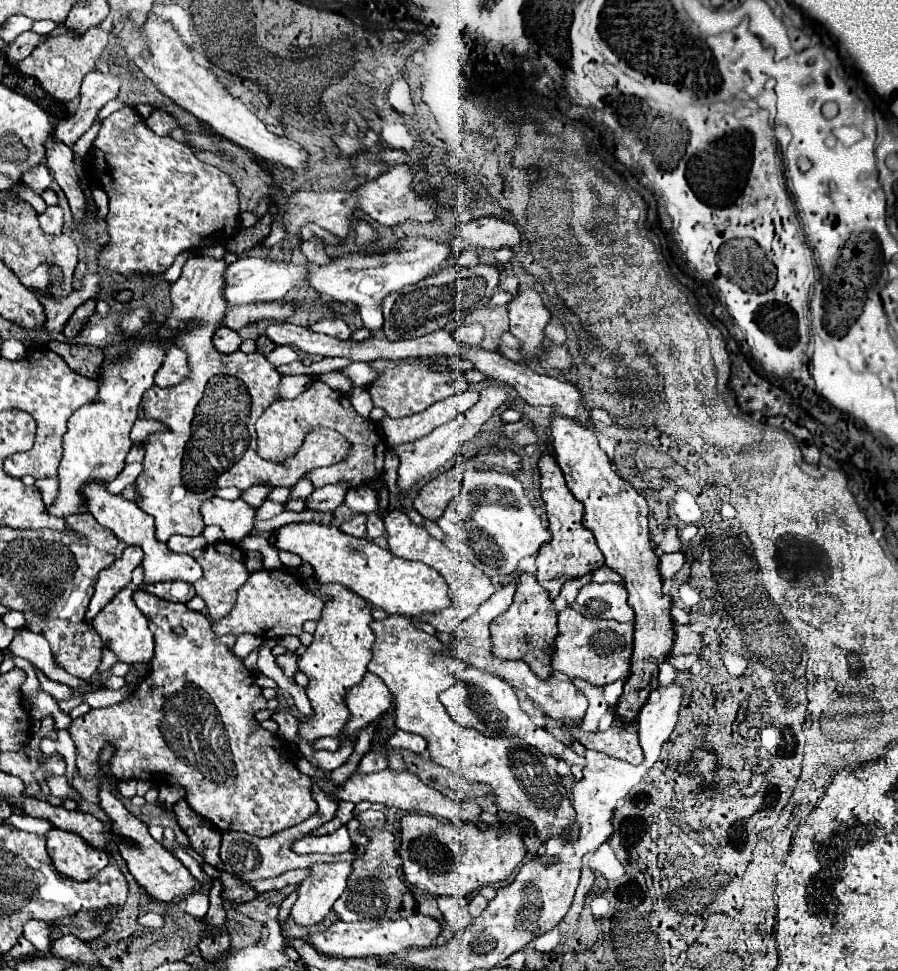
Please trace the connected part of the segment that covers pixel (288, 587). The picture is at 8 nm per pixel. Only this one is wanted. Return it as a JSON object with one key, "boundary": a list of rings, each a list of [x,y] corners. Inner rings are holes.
{"boundary":[[[287,569],[257,571],[251,573],[247,583],[237,591],[237,603],[229,615],[213,621],[213,631],[217,635],[241,635],[253,633],[263,639],[277,639],[285,635],[301,635],[303,623],[307,619],[319,619],[325,603],[311,595],[303,585],[299,575]]]}

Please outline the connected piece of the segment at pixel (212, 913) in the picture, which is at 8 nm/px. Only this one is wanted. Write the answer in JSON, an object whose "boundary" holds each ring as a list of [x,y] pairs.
{"boundary":[[[213,879],[213,887],[211,887],[211,893],[209,893],[209,897],[211,897],[211,907],[209,907],[209,911],[207,911],[207,915],[205,915],[205,919],[213,925],[213,927],[217,927],[219,931],[225,927],[223,923],[225,923],[225,909],[223,909],[223,897],[221,897],[221,893],[223,893],[223,887],[219,885],[221,881],[219,879]]]}

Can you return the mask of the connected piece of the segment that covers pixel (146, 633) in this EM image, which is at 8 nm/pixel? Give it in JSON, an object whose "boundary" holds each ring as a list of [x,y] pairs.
{"boundary":[[[125,587],[125,591],[119,591],[117,599],[113,599],[113,603],[109,603],[109,607],[105,607],[105,611],[97,615],[97,619],[93,619],[93,627],[99,633],[103,645],[109,651],[113,651],[119,657],[119,661],[129,665],[149,663],[155,655],[155,637],[149,629],[149,619],[141,613],[141,609],[137,609],[131,595],[133,595],[131,587]]]}

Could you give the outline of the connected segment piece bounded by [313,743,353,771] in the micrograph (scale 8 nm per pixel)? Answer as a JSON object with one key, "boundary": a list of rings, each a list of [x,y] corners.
{"boundary":[[[345,743],[345,745],[341,745],[339,751],[335,751],[335,753],[331,753],[331,751],[313,751],[313,757],[319,761],[319,767],[321,767],[321,769],[333,771],[333,769],[337,769],[339,765],[343,765],[343,763],[349,759],[351,753],[353,753],[353,745]]]}

